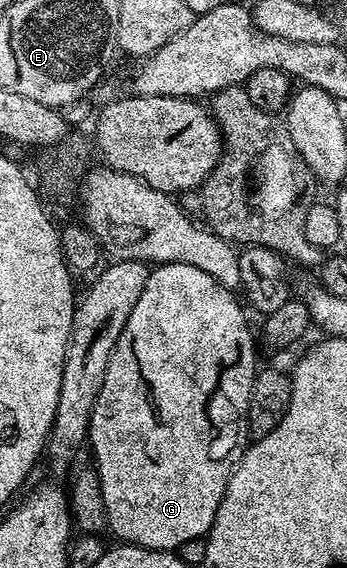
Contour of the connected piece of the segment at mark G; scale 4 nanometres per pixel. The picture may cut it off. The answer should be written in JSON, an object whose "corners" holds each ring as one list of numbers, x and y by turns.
{"corners":[[163,263,155,266,150,272,140,299,128,316,128,325,124,325,124,333,120,333,120,341,116,341,116,349,110,354,108,369,104,373,104,385,100,385,100,393,92,409,88,450,100,477,109,534,114,534,118,538,115,540,123,544,153,551,177,552,178,547,184,545,184,541,200,539,210,533,210,526,216,517,216,509,220,509,220,501,228,489,230,474,234,472,242,452,248,446,246,414,256,374,254,339,250,336,250,327,246,324,245,313,242,312,243,304,240,299,238,304,236,296,238,295,233,290,218,284,212,276,196,268,195,265]]}

